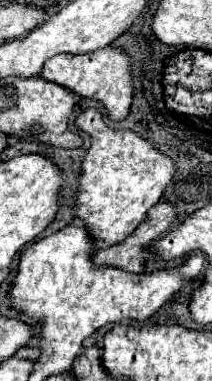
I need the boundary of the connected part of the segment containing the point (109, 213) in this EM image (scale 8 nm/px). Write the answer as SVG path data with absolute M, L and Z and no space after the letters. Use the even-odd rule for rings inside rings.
M97 108L83 110L77 116L75 126L91 136L91 146L81 164L73 214L75 218L85 220L83 226L93 238L95 250L103 250L109 248L109 244L129 236L141 224L147 210L159 202L163 190L171 184L175 166L165 154L149 146L137 132L113 130L105 126Z

